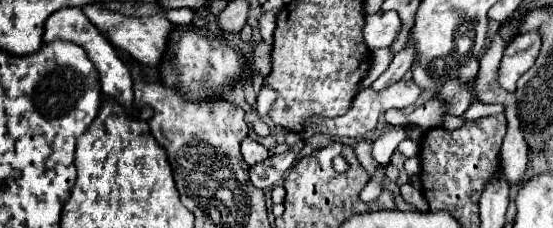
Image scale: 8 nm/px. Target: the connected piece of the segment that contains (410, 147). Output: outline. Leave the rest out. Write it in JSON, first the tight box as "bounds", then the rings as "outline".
{"bounds":[396,139,419,158],"outline":[[[405,139],[404,141],[400,142],[396,150],[406,158],[410,158],[418,154],[419,144],[410,139]]]}

